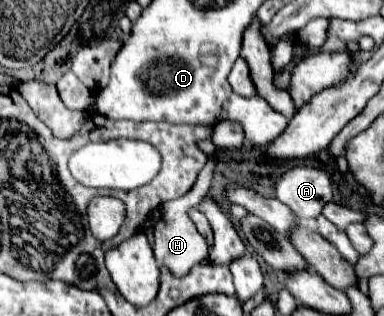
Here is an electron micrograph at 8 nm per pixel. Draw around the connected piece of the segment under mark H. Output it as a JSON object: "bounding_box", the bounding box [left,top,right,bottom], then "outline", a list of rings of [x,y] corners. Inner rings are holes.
{"bounding_box":[153,154,217,276],"outline":[[[213,154],[209,158],[209,162],[203,166],[203,170],[199,172],[197,176],[197,182],[193,184],[193,188],[183,196],[183,198],[177,198],[177,200],[171,200],[171,202],[165,202],[161,208],[163,208],[163,214],[161,214],[161,220],[155,224],[155,242],[153,242],[153,252],[155,252],[155,258],[161,266],[169,268],[175,276],[185,276],[195,264],[203,262],[207,258],[207,242],[205,238],[197,232],[195,224],[189,220],[189,214],[187,210],[197,206],[197,202],[201,202],[205,198],[205,194],[209,192],[209,186],[211,186],[211,178],[213,178],[213,172],[215,172],[215,166],[217,166],[217,154]]]}

